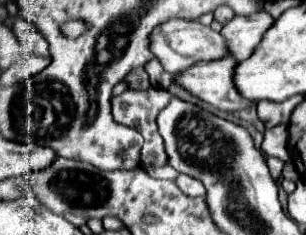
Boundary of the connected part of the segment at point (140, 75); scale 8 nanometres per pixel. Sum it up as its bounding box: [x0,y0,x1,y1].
[126,68,152,90]

